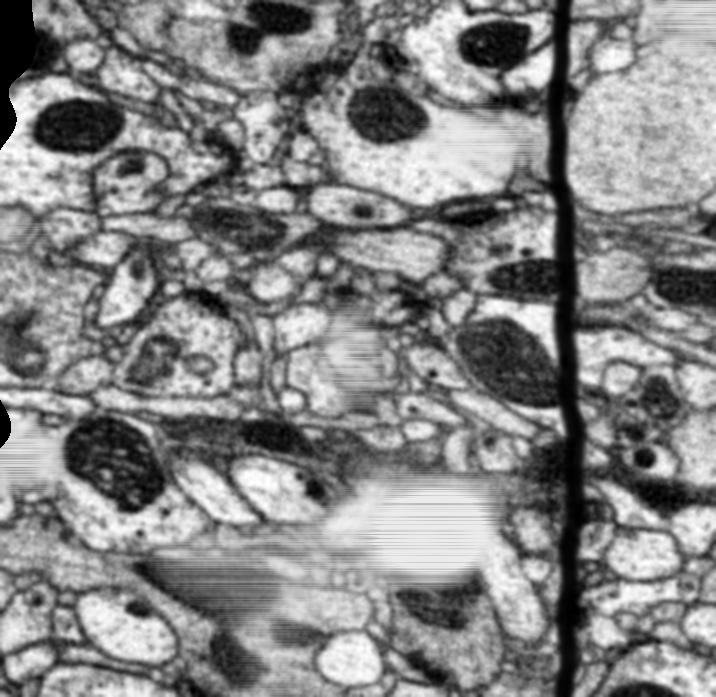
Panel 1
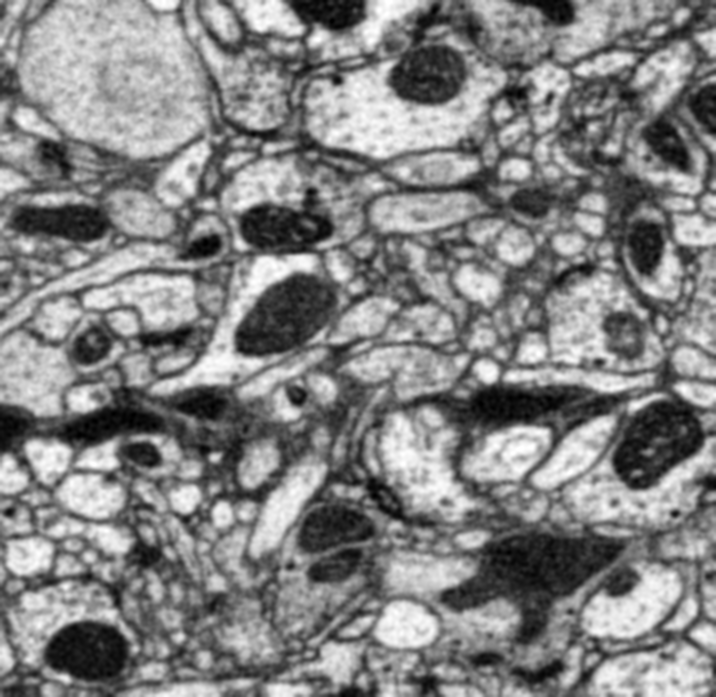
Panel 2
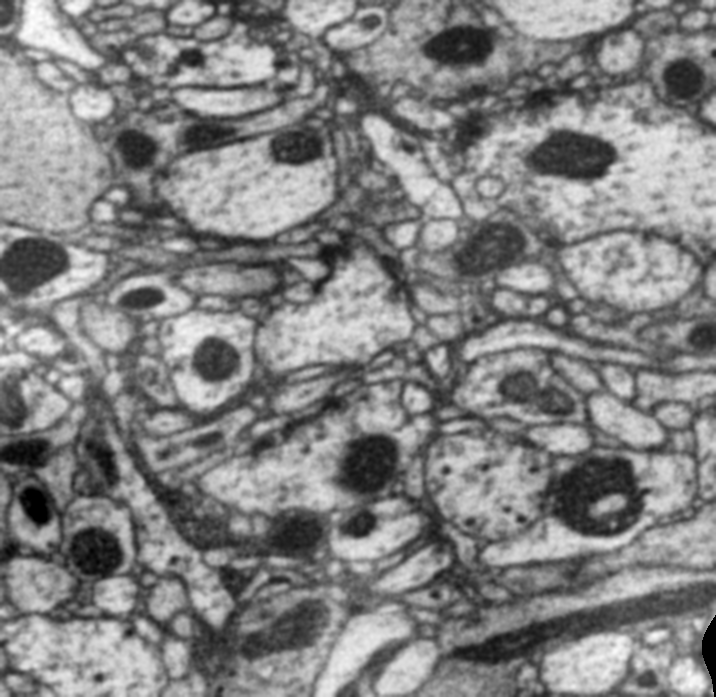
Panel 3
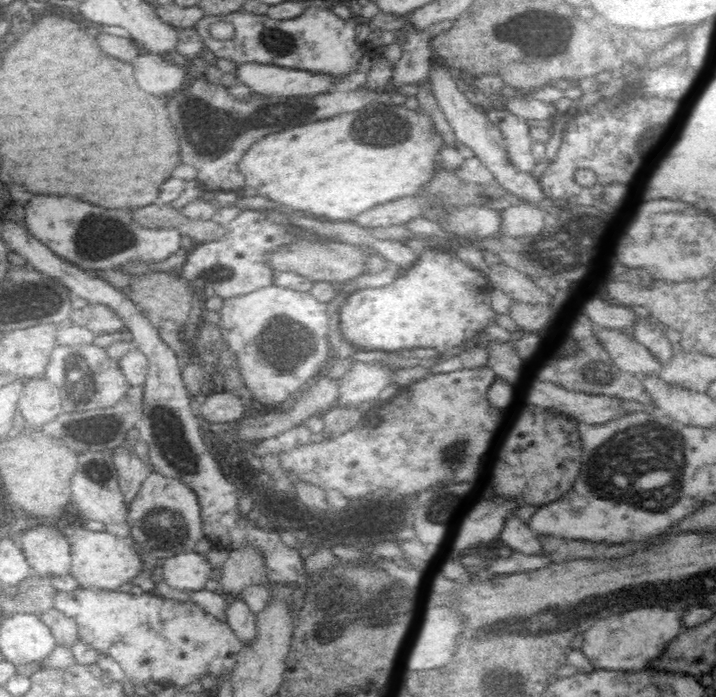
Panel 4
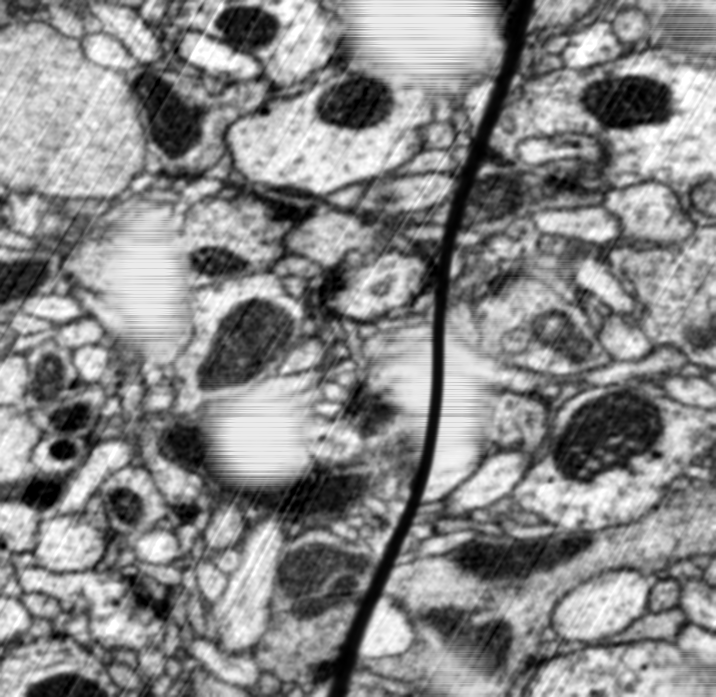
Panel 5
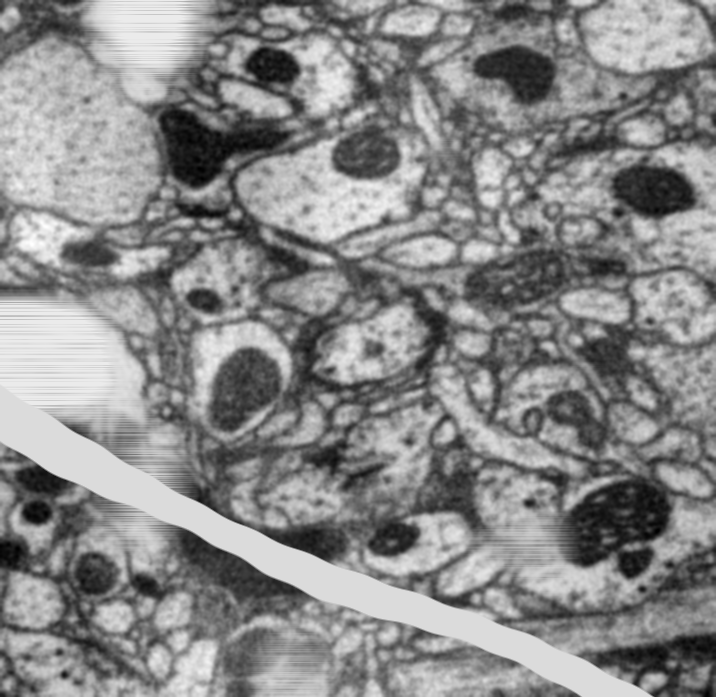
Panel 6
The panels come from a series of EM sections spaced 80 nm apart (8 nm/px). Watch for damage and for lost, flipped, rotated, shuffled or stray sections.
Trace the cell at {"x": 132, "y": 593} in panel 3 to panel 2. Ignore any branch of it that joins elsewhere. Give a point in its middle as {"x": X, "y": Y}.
{"x": 186, "y": 498}

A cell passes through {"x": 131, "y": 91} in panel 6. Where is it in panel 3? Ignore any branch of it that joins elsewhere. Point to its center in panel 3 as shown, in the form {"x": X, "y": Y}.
{"x": 90, "y": 103}

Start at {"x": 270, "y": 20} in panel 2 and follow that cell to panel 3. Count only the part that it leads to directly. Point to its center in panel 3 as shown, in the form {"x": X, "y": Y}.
{"x": 208, "y": 104}

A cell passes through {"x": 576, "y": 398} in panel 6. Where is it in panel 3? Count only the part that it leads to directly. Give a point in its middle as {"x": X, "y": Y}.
{"x": 521, "y": 384}

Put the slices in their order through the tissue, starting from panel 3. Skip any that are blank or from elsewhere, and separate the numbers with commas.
3, 4, 6, 5, 1, 2

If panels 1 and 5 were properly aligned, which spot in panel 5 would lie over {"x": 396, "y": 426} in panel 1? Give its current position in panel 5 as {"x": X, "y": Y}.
{"x": 352, "y": 411}

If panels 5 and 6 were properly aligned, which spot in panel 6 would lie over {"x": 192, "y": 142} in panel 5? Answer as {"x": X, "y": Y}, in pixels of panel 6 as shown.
{"x": 210, "y": 179}

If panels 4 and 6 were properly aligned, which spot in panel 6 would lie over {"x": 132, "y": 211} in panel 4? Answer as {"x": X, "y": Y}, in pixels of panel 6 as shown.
{"x": 114, "y": 227}

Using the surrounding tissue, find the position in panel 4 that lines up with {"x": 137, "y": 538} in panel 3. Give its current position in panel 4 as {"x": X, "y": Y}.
{"x": 209, "y": 517}

